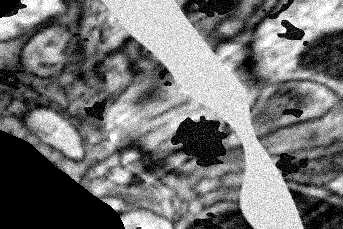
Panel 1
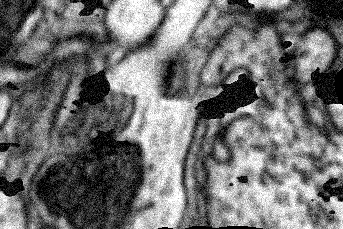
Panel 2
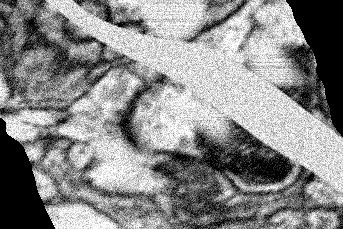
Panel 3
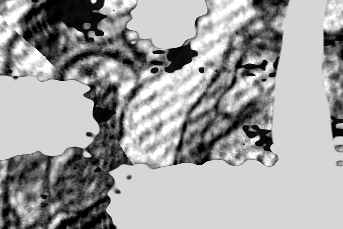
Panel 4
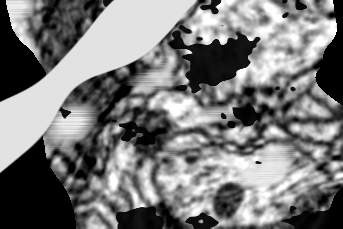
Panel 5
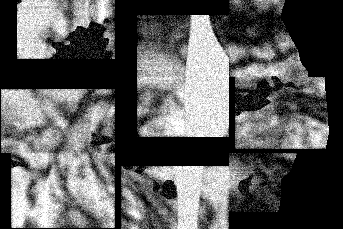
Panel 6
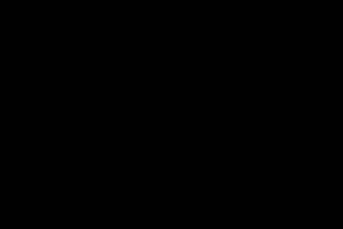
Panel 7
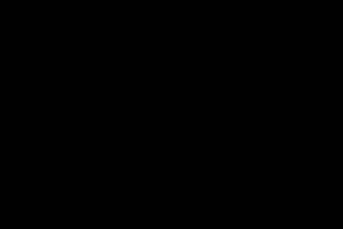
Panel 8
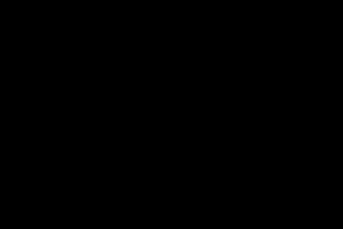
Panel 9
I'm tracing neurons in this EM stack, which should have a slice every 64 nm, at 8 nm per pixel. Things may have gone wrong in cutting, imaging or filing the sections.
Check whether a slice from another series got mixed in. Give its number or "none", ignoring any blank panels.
5

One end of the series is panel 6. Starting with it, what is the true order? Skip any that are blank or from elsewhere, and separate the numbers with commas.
6, 1, 3, 2, 4

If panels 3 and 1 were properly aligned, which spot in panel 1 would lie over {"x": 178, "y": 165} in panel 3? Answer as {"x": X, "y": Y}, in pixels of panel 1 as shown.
{"x": 282, "y": 90}

